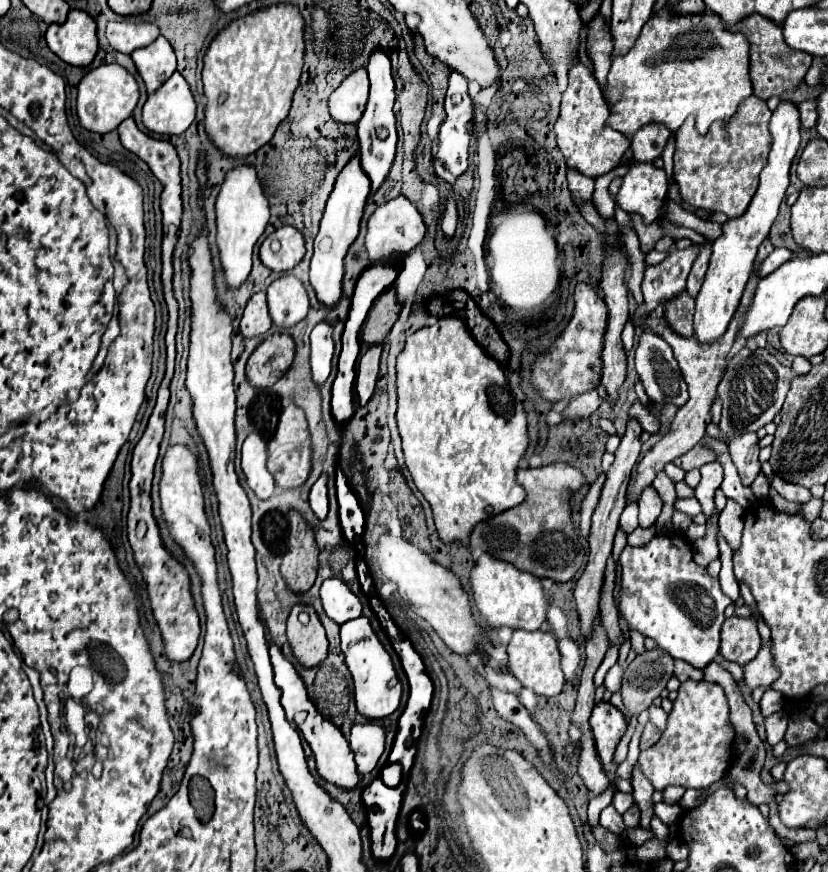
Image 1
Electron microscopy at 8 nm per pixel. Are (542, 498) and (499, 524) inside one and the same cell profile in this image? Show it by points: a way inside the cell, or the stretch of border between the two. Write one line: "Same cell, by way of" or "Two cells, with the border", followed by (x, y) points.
Same cell, by way of (521, 510)

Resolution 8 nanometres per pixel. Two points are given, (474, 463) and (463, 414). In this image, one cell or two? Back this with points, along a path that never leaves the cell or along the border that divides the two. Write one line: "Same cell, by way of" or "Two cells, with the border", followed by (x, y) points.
Same cell, by way of (475, 438)

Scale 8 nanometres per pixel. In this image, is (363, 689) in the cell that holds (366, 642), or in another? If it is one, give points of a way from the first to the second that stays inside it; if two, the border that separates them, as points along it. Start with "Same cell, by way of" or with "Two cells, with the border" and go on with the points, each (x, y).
Same cell, by way of (370, 684)

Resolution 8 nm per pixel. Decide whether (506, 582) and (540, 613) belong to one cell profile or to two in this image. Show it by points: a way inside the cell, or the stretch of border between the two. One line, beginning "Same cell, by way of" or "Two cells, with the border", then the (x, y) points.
Same cell, by way of (540, 610)

